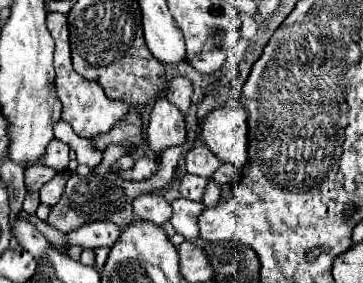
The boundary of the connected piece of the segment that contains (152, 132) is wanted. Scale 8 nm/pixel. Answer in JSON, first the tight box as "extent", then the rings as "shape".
{"extent":[146,97,186,157],"shape":[[[160,97],[150,111],[150,123],[146,129],[148,147],[160,157],[164,149],[182,145],[184,137],[186,137],[186,125],[182,113],[174,105],[170,105],[168,99]]]}

